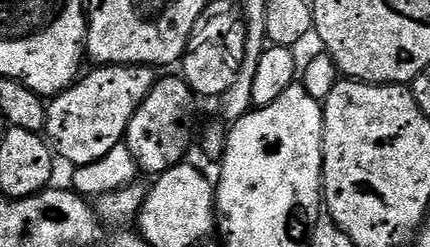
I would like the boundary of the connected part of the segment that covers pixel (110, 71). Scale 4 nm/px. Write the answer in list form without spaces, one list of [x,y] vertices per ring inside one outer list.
[[[106,64],[86,71],[76,84],[52,97],[47,104],[47,122],[44,135],[54,153],[61,156],[69,166],[99,162],[103,154],[115,150],[125,138],[125,131],[135,118],[135,110],[147,98],[158,73],[143,64]]]

